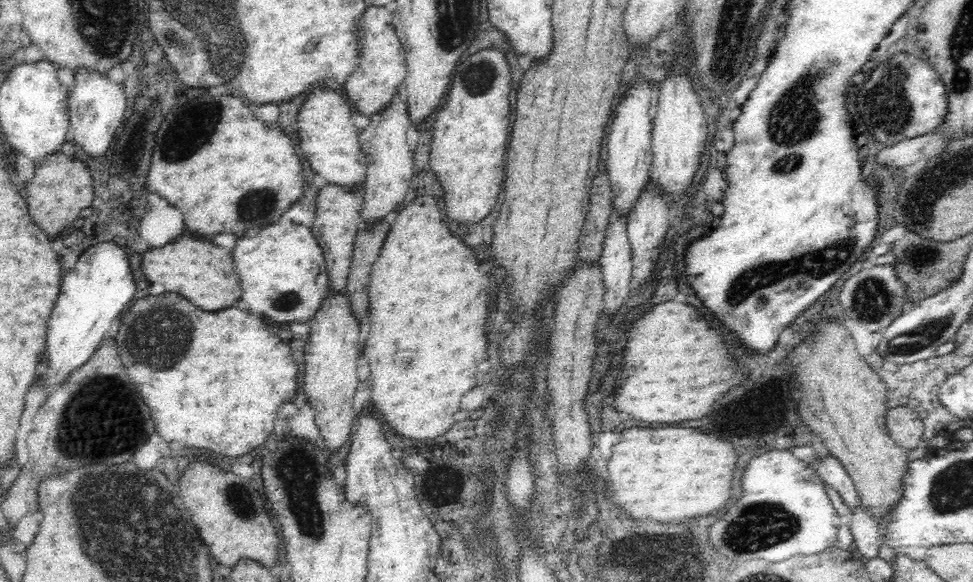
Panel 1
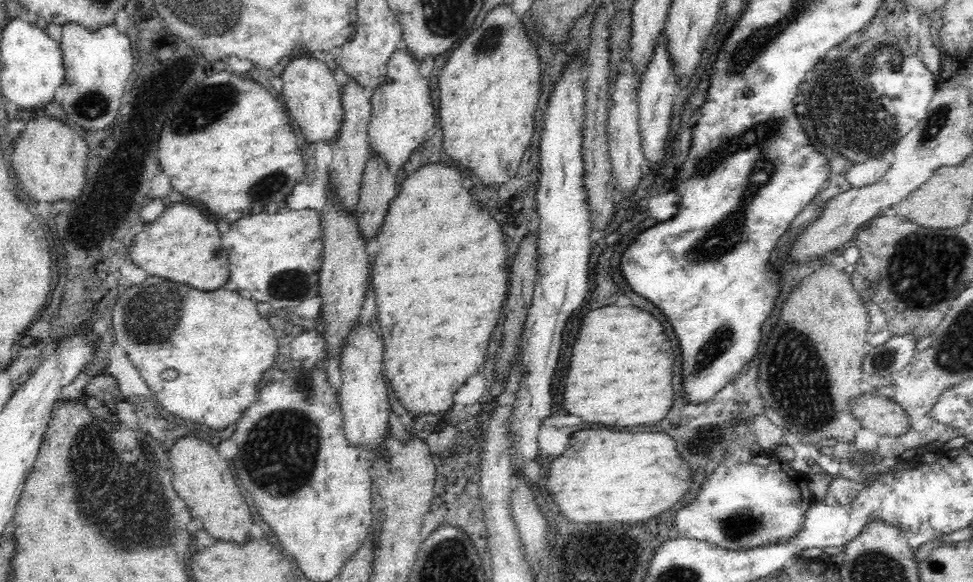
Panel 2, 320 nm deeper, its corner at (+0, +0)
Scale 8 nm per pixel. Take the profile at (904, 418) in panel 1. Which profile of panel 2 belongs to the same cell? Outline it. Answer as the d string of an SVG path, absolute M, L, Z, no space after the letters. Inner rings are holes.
M865 393L851 402L852 414L855 414L864 428L878 432L880 436L902 437L910 430L910 417L908 413L894 401L887 400L875 393Z

